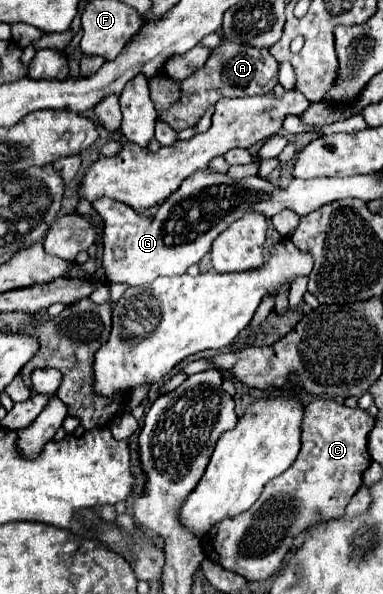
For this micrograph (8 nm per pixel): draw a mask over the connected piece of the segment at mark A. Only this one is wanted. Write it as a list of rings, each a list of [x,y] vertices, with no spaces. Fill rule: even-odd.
[[[222,40],[222,46],[212,52],[206,66],[200,72],[194,72],[190,78],[182,80],[182,96],[178,104],[170,110],[160,112],[160,120],[170,124],[174,130],[186,130],[194,126],[210,104],[216,104],[220,98],[240,98],[240,96],[260,96],[272,92],[278,84],[278,62],[270,56],[266,48],[250,48],[244,44],[230,44]]]

